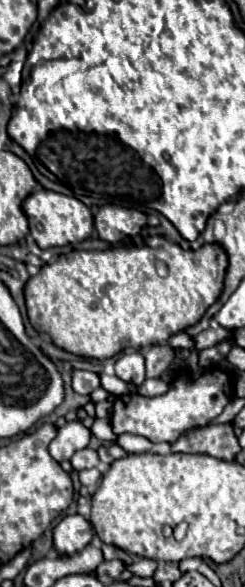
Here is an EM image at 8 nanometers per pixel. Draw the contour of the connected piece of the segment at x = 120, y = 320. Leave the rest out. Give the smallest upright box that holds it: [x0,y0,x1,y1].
[25,236,229,360]

